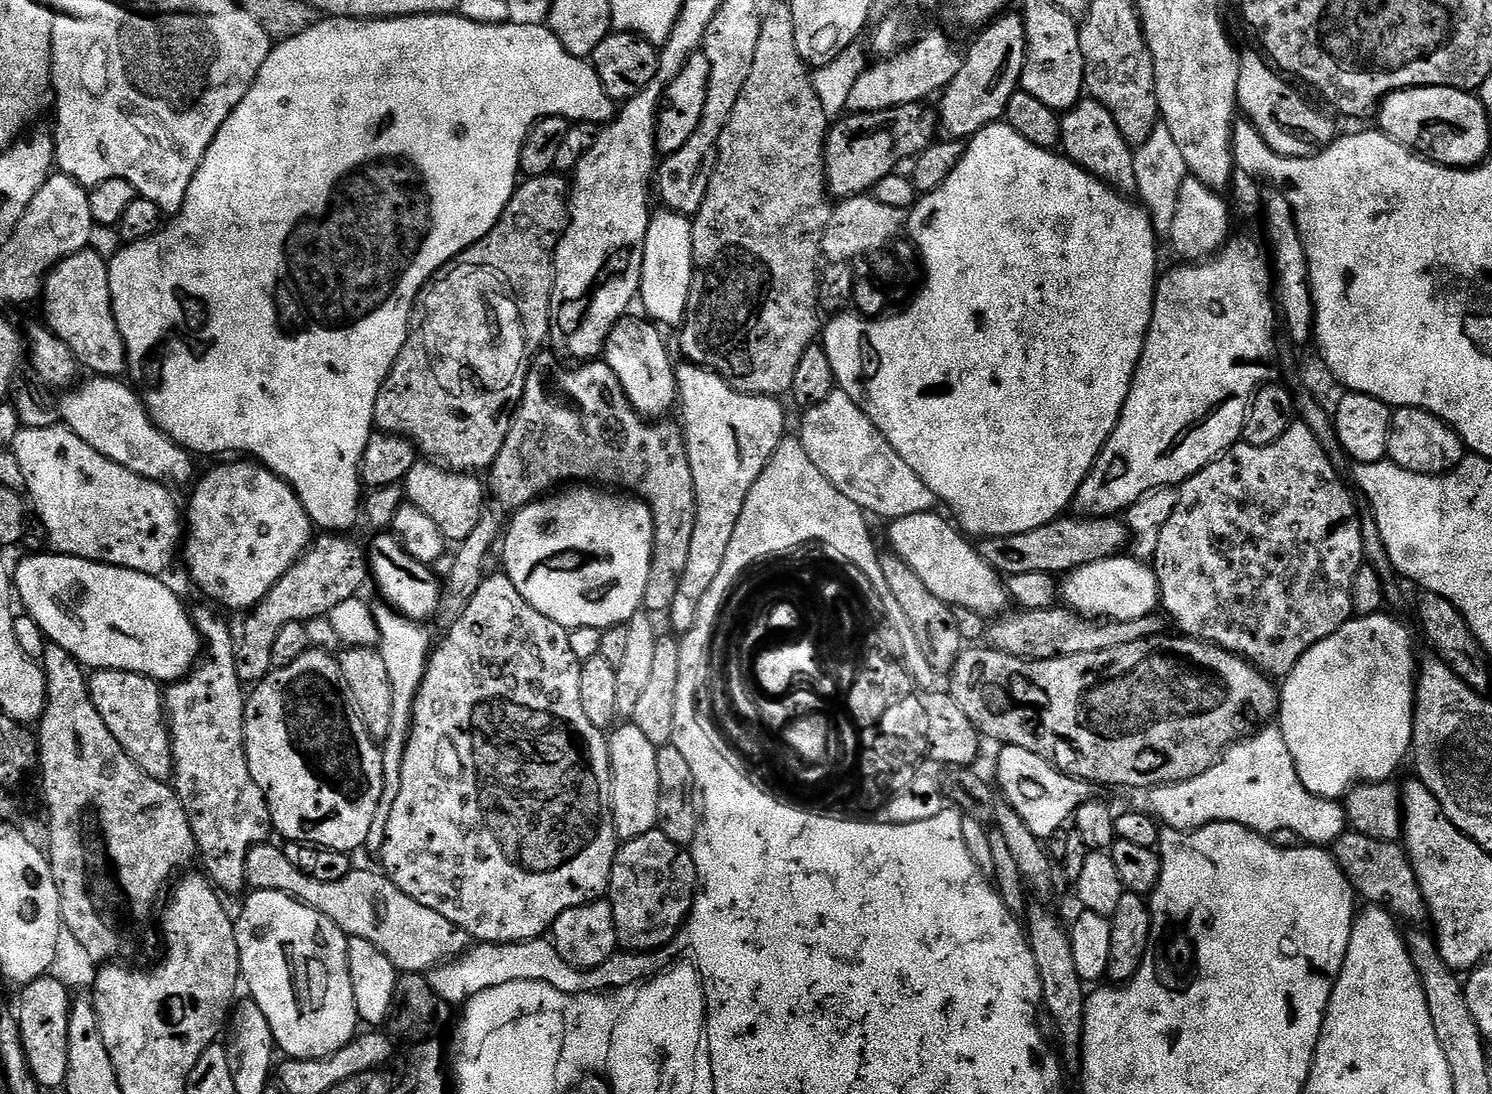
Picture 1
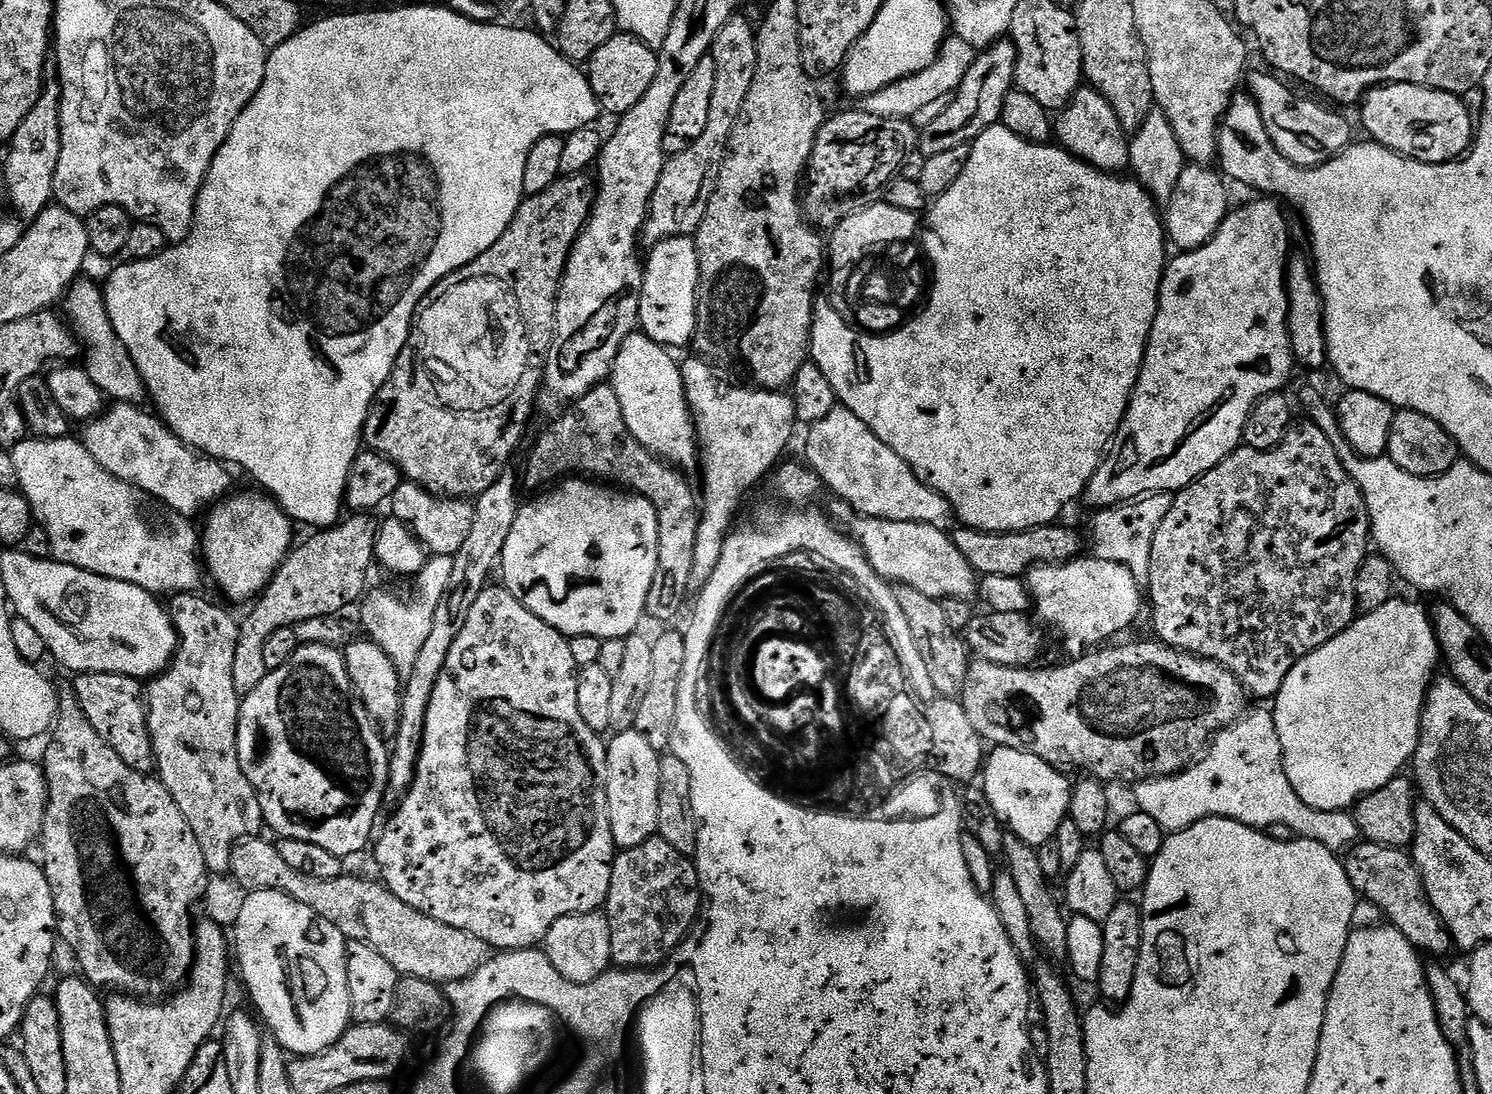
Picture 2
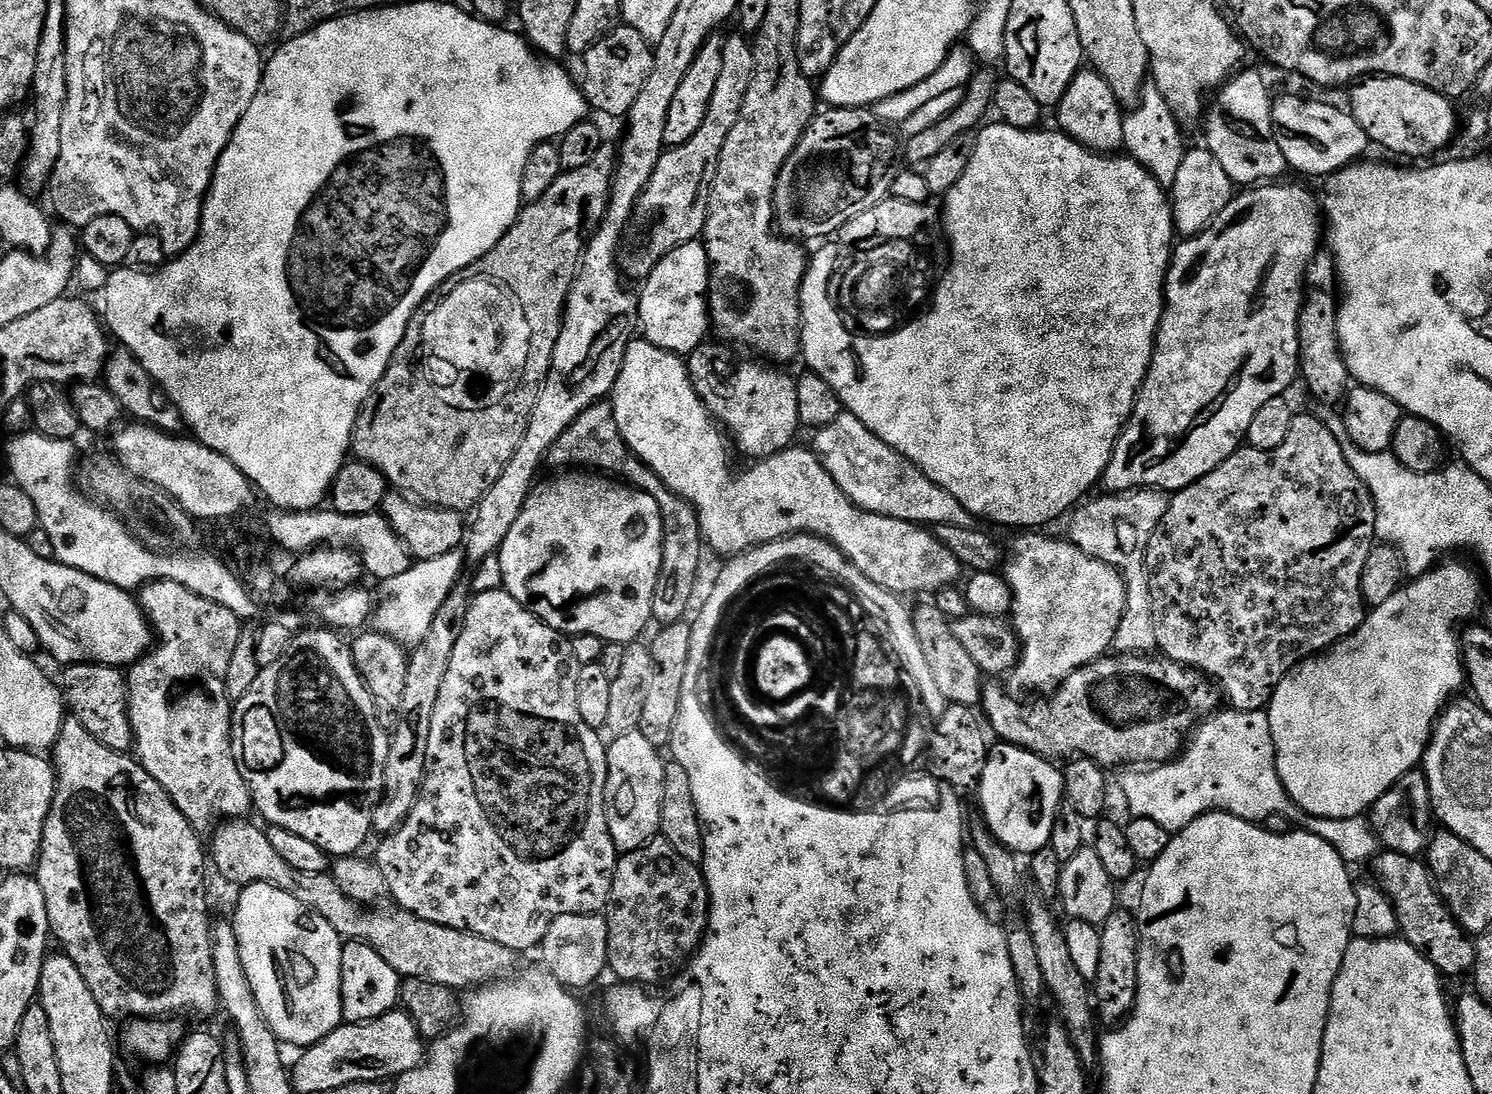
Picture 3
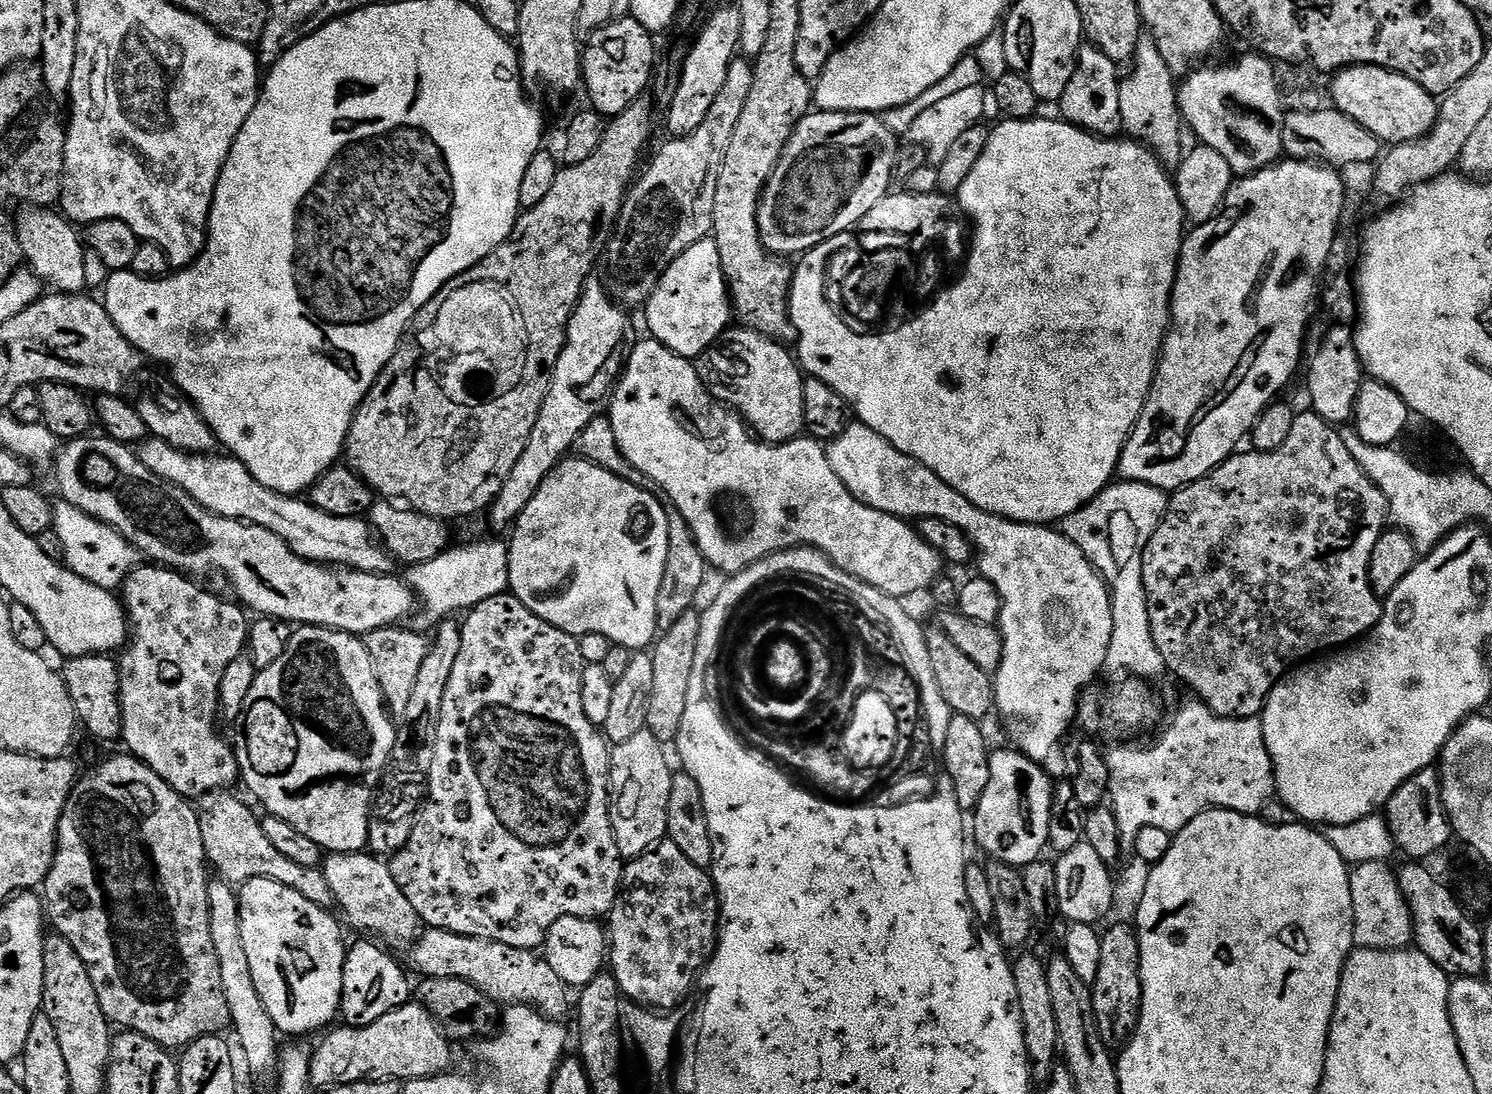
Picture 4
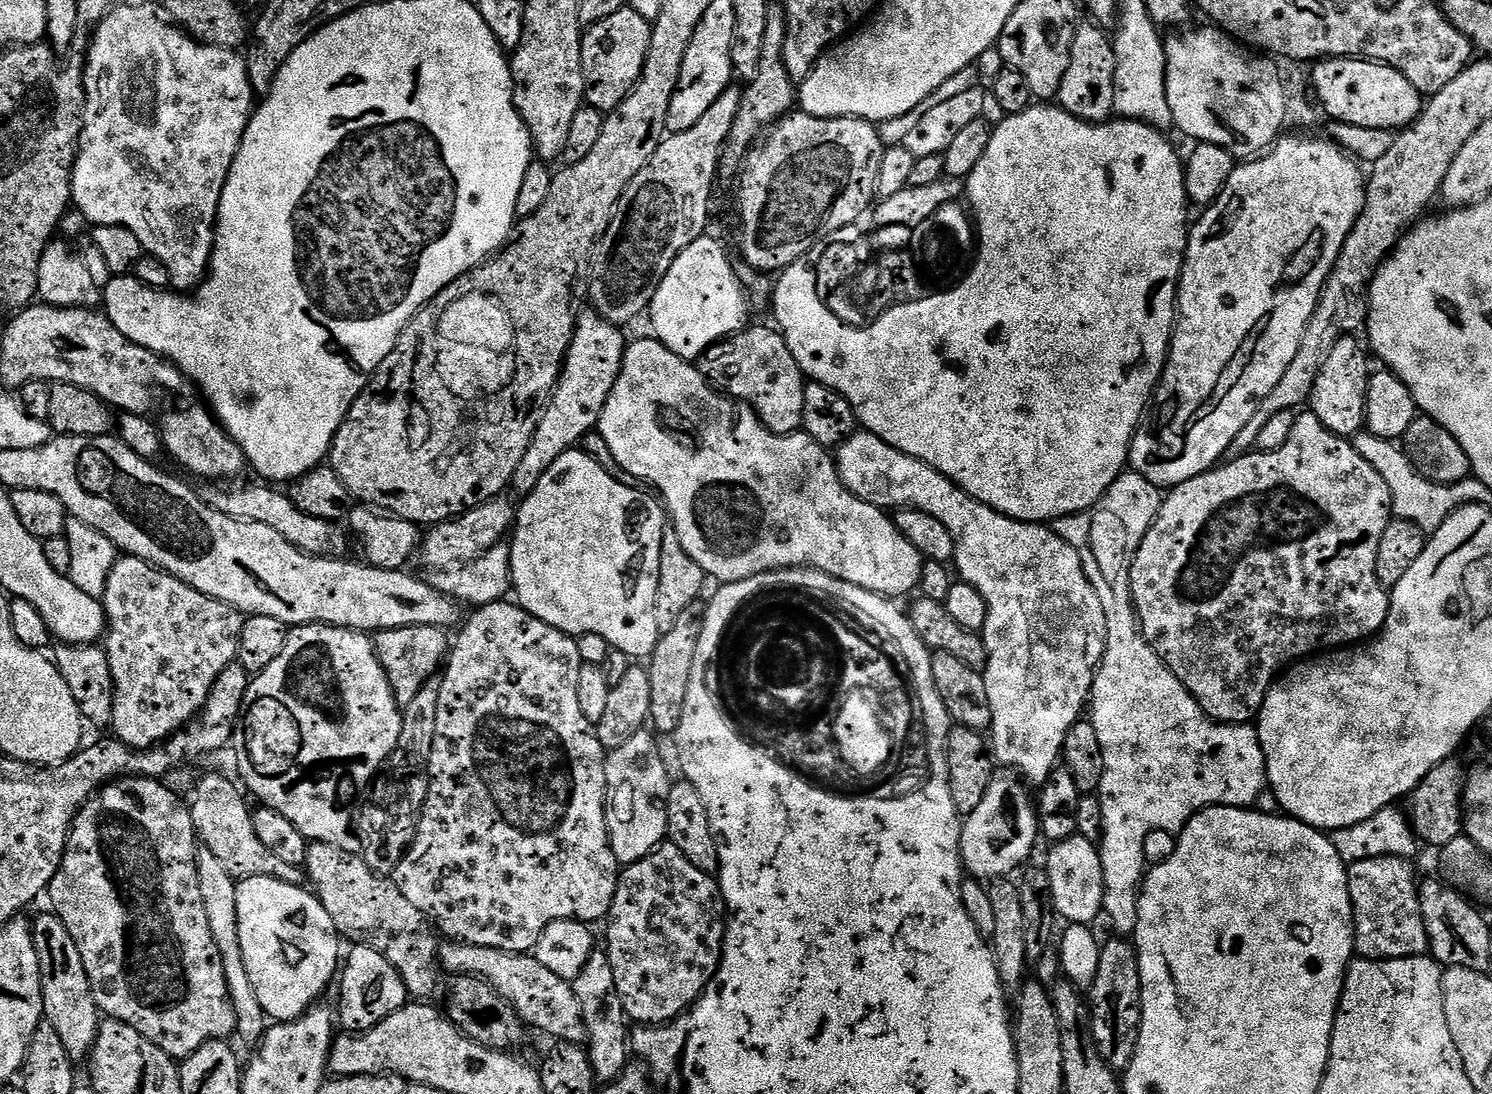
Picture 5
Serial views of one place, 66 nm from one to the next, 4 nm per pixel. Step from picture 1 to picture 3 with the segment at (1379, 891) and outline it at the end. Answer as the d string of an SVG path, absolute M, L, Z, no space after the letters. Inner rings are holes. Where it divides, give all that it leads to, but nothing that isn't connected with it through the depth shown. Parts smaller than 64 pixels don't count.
M1381 851L1371 861L1375 883L1388 896L1396 911L1399 931L1445 977L1471 973L1476 966L1476 945L1461 924L1456 923L1448 903L1442 899L1425 861L1415 856Z

